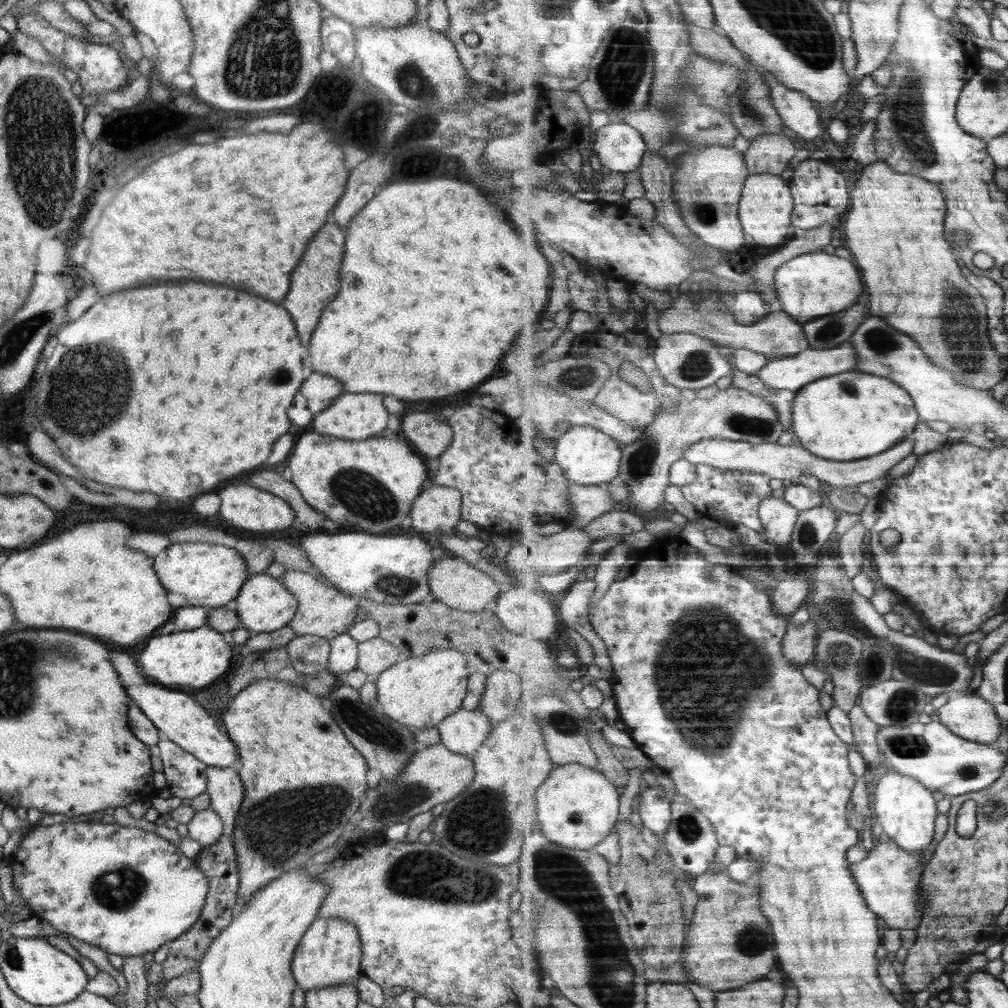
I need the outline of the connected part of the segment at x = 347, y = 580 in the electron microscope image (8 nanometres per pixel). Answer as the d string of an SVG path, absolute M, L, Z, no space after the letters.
M308 534L304 536L302 540L295 540L296 543L303 549L303 552L308 557L308 560L325 576L325 579L335 586L342 593L348 594L349 596L357 596L357 598L368 598L376 603L385 604L414 604L420 603L421 600L431 597L431 590L429 582L427 581L427 572L430 570L432 563L435 561L432 557L430 550L432 549L428 543L424 540L420 540L418 536L394 536L394 534L334 534L334 536L328 536L328 534Z

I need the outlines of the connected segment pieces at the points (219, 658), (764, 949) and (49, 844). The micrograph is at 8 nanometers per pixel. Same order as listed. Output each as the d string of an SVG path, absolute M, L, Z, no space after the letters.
M201 627L188 632L176 632L152 638L142 650L138 662L144 676L154 680L153 684L160 684L170 691L178 691L180 688L180 692L183 692L184 686L204 688L219 676L224 676L224 672L232 664L232 648L224 642L222 634Z
M726 869L698 876L693 889L701 899L681 956L684 972L688 971L694 982L712 990L734 990L780 970L780 944L776 942L772 921L762 912L760 888L737 881Z
M91 821L57 822L53 825L32 825L23 835L18 851L10 856L9 864L12 866L13 887L22 895L22 899L29 906L32 916L44 918L51 922L60 932L73 936L76 940L88 942L92 946L98 946L108 954L119 954L121 957L143 956L147 952L155 952L168 941L178 938L188 930L193 922L198 920L202 912L206 896L210 887L205 874L195 865L194 859L186 857L180 847L170 843L164 836L156 831L144 831L139 827L128 827L118 823L98 823Z

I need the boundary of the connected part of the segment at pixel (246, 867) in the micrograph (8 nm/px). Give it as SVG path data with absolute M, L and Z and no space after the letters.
M258 680L246 686L232 700L232 708L222 716L226 726L224 731L232 736L238 754L246 760L246 770L238 770L244 784L244 796L230 838L238 863L238 906L246 904L256 892L280 878L281 874L295 870L317 852L331 847L342 837L344 826L365 799L368 788L366 772L369 769L366 760L346 740L320 702L320 697L312 696L303 686L286 681Z

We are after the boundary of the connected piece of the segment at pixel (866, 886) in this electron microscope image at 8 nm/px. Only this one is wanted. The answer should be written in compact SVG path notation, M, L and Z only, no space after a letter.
M895 840L879 843L870 856L859 863L852 863L851 870L863 890L868 906L894 929L917 929L923 921L926 901L921 893L923 852L906 852Z

